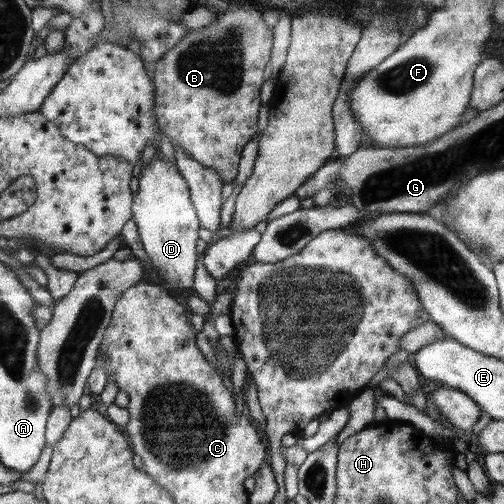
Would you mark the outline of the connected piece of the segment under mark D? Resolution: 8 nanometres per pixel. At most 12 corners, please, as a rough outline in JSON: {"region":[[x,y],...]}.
{"region":[[161,152],[144,162],[132,218],[160,276],[193,288],[199,218]]}

